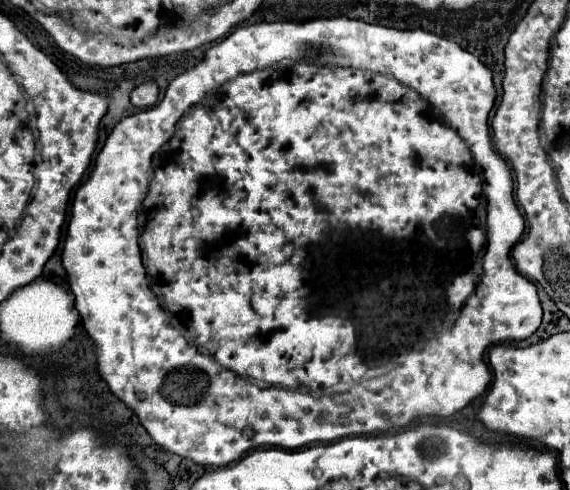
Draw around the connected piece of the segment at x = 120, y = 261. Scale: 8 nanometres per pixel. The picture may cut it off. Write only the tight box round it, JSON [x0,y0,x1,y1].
[61,16,543,466]

